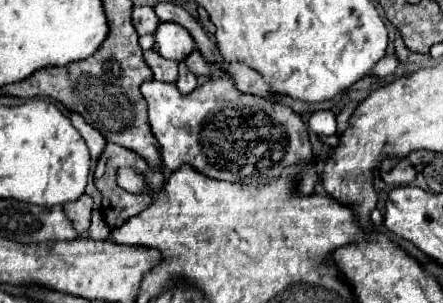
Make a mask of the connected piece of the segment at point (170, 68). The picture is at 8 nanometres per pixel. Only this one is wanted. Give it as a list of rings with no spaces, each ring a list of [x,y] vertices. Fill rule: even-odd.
[[[146,50],[144,60],[152,68],[154,80],[176,82],[176,78],[178,78],[178,62],[172,62],[172,60],[166,60],[166,58],[158,56],[156,50]]]

